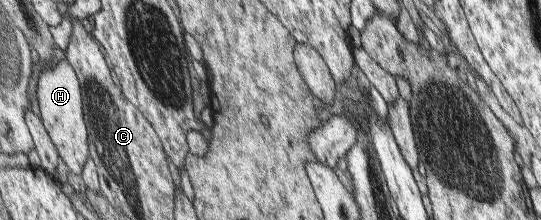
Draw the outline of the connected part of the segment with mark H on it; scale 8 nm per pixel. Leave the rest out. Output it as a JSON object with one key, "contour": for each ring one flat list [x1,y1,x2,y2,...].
{"contour":[[61,60,54,69,48,71,47,75,41,77,37,85,41,119,69,171,82,177,83,169,90,158,90,129,88,125,85,125,85,119,83,119,85,95,81,95,81,93,85,93,85,91,81,91,78,72,69,60]]}

